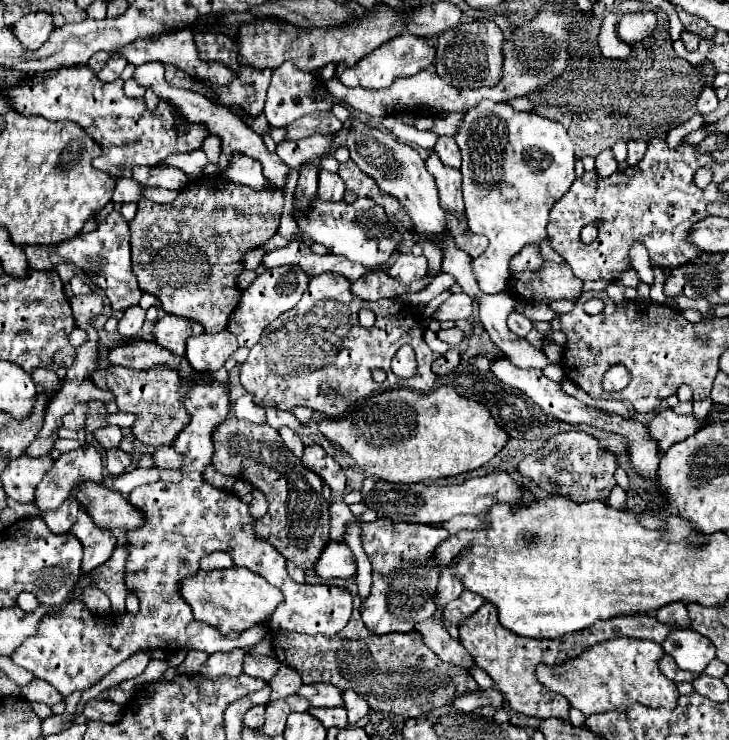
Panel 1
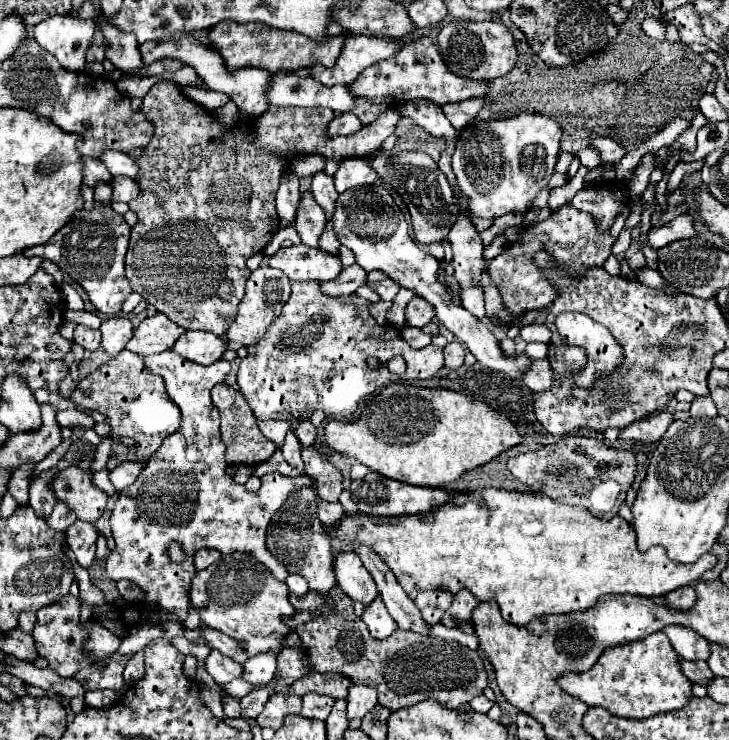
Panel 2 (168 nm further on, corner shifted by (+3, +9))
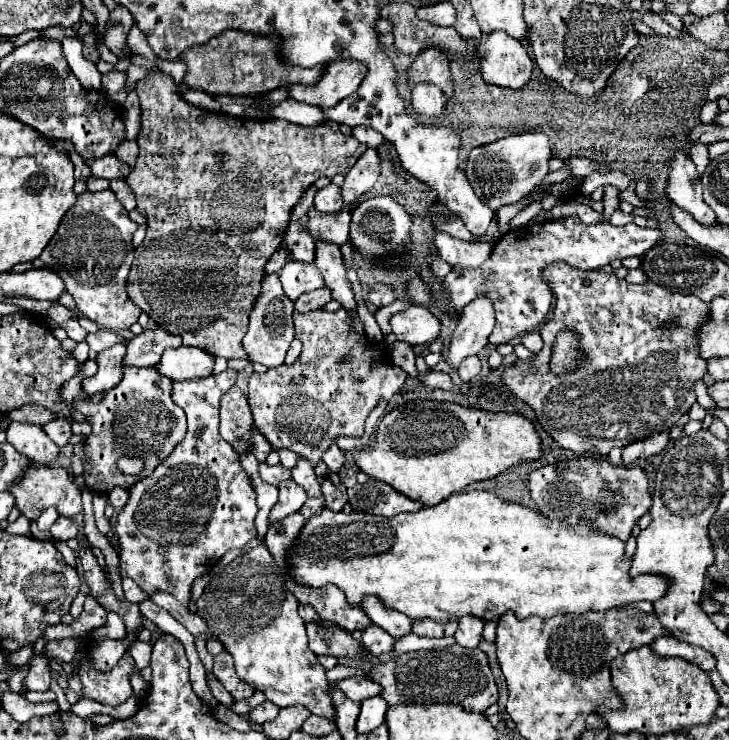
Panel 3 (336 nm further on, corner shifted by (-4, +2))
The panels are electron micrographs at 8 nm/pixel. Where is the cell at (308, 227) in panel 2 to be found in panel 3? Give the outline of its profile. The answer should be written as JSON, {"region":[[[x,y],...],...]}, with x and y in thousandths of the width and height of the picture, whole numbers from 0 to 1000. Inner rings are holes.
{"region":[[[435,324],[432,327],[432,359],[440,365],[446,386],[454,392],[457,403],[465,405],[476,422],[487,422],[484,392],[481,392],[481,384],[476,381],[465,330]]]}

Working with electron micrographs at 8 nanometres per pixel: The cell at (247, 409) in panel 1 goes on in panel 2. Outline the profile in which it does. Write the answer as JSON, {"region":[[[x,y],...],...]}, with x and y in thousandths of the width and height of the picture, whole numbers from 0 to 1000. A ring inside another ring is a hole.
{"region":[[[354,569],[354,577],[359,588],[368,591],[368,596],[373,596],[381,607],[390,601],[390,591],[398,580],[398,574],[390,569]]]}

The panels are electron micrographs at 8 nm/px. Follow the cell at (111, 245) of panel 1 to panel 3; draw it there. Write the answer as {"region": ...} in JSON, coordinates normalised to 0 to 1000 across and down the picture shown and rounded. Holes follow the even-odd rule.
{"region":[[[152,257],[141,259],[117,259],[106,268],[103,278],[92,286],[92,292],[84,297],[78,316],[70,322],[64,335],[56,346],[70,346],[70,362],[86,376],[92,395],[103,403],[106,419],[119,427],[122,432],[133,435],[141,443],[150,446],[166,446],[177,443],[182,435],[188,435],[193,419],[188,411],[182,411],[171,395],[174,370],[182,354],[182,314],[188,311],[188,303],[177,297],[174,284],[160,273],[158,262]]]}

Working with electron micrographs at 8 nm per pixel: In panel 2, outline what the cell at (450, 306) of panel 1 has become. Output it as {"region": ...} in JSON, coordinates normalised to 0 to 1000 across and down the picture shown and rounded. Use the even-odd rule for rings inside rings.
{"region":[[[568,401],[560,412],[557,412],[557,434],[554,442],[582,442],[595,431],[598,420],[593,418],[593,412],[587,412],[587,407]]]}

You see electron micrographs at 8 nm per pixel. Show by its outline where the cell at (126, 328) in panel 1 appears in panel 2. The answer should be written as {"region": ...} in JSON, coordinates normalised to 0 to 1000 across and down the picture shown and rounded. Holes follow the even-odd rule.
{"region":[[[154,428],[140,434],[140,472],[148,477],[148,482],[159,482],[173,464],[181,455],[181,436],[173,428]]]}

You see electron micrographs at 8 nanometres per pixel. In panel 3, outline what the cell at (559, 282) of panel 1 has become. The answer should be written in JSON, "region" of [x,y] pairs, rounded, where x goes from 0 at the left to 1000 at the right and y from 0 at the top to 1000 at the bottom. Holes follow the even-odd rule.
{"region":[[[778,292],[759,300],[742,300],[701,311],[676,332],[668,354],[663,354],[657,362],[621,359],[621,365],[610,373],[608,384],[610,392],[619,397],[619,414],[624,414],[627,422],[632,422],[635,411],[643,411],[657,397],[665,397],[676,405],[682,438],[671,454],[671,462],[687,465],[698,462],[706,454],[734,449],[748,435],[759,403],[753,386],[742,376],[742,365],[748,357],[759,351],[772,351],[797,365],[822,365],[841,351],[885,346],[893,335],[904,330],[904,324],[909,324],[909,319],[912,316],[904,308],[877,308],[874,303],[841,305],[835,300],[800,303],[789,292]]]}

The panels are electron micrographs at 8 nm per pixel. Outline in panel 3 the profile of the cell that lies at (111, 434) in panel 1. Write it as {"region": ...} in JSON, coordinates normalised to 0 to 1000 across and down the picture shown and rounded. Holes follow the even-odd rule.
{"region":[[[78,565],[78,568],[67,570],[67,573],[62,573],[59,581],[70,589],[70,595],[78,603],[92,603],[95,600],[95,592],[97,592],[97,570],[95,568]]]}

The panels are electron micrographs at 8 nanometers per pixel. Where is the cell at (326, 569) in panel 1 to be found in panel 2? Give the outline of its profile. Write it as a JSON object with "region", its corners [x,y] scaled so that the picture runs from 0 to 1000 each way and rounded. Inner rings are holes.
{"region":[[[472,747],[472,753],[461,753],[458,764],[461,764],[464,793],[483,812],[494,812],[499,818],[508,818],[521,804],[513,782],[499,769],[499,764],[488,747]]]}

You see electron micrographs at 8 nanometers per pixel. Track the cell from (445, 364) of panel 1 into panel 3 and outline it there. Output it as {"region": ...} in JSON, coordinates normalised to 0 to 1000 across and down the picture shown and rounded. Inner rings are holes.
{"region":[[[643,481],[643,484],[635,486],[635,492],[627,497],[627,505],[630,505],[630,511],[632,511],[635,516],[641,516],[641,514],[652,511],[652,508],[657,505],[657,500],[660,500],[657,484],[654,484],[654,481]]]}

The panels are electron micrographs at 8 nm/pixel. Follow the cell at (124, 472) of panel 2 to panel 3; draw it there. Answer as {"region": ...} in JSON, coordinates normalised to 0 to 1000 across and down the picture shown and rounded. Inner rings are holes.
{"region":[[[158,659],[150,665],[150,676],[160,692],[174,681],[174,673],[177,673],[177,659]]]}

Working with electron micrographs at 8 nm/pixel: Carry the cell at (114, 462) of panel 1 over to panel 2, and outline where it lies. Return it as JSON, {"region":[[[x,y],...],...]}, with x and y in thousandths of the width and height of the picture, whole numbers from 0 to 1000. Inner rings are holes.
{"region":[[[102,578],[100,584],[102,591],[118,593],[126,601],[137,601],[137,588],[134,588],[128,578]],[[114,580],[114,581],[112,581]]]}

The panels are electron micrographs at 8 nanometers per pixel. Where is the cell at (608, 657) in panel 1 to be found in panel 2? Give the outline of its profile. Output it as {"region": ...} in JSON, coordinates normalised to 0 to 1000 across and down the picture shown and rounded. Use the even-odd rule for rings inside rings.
{"region":[[[908,853],[894,855],[886,864],[872,866],[872,869],[837,874],[823,885],[823,891],[815,896],[815,901],[809,907],[804,907],[804,909],[779,909],[765,923],[776,936],[801,947],[807,955],[829,955],[840,966],[859,969],[859,972],[886,972],[886,969],[897,969],[897,966],[905,966],[905,964],[930,961],[949,945],[949,923],[936,909],[933,888],[925,882],[916,861]]]}

